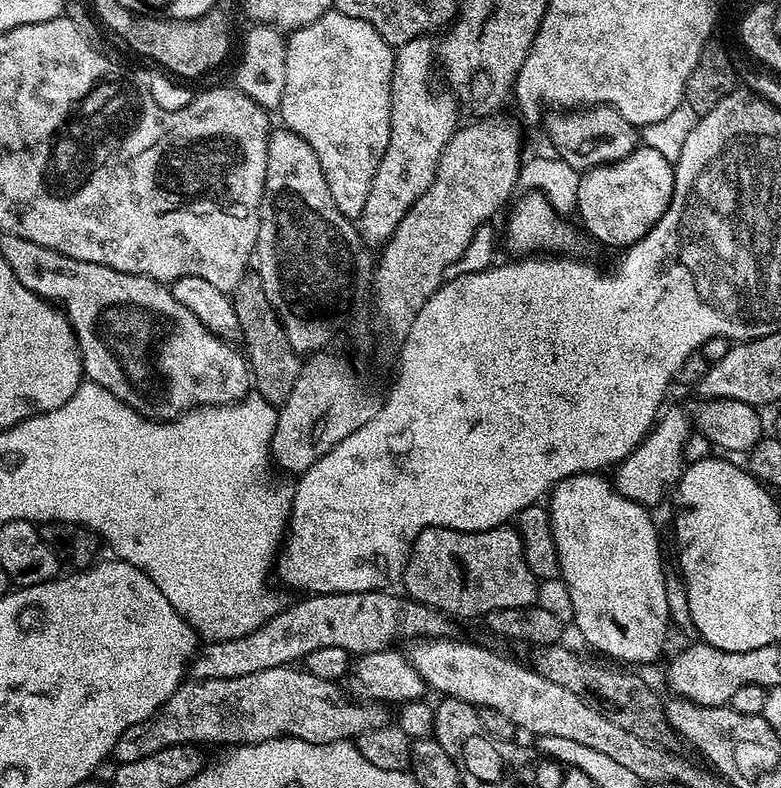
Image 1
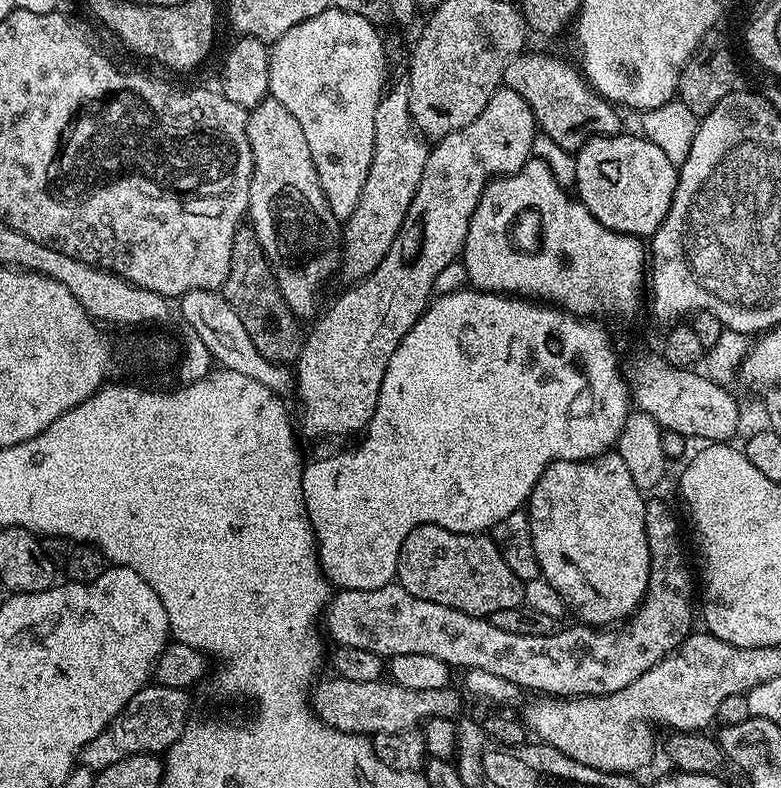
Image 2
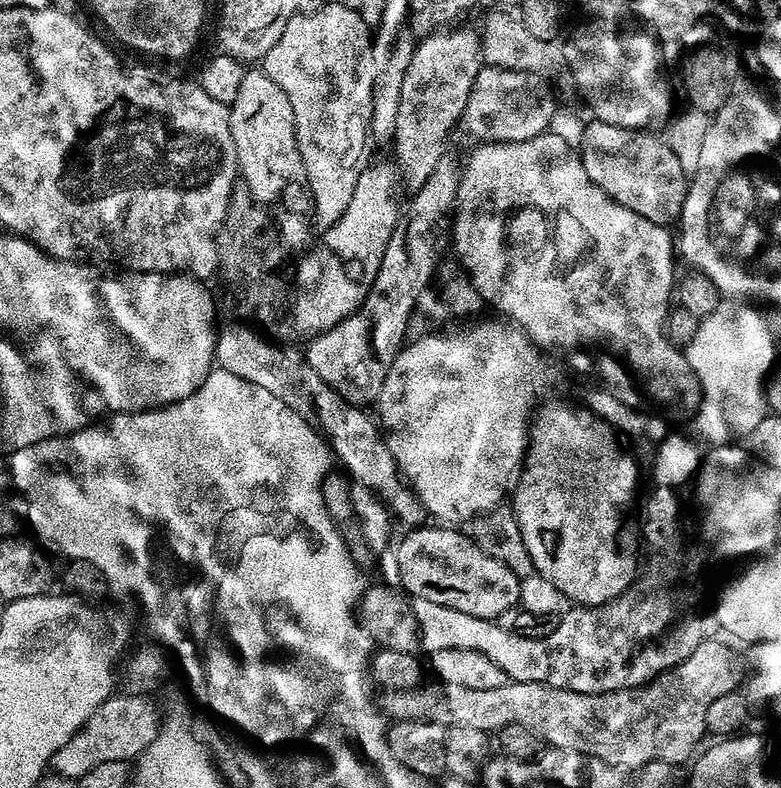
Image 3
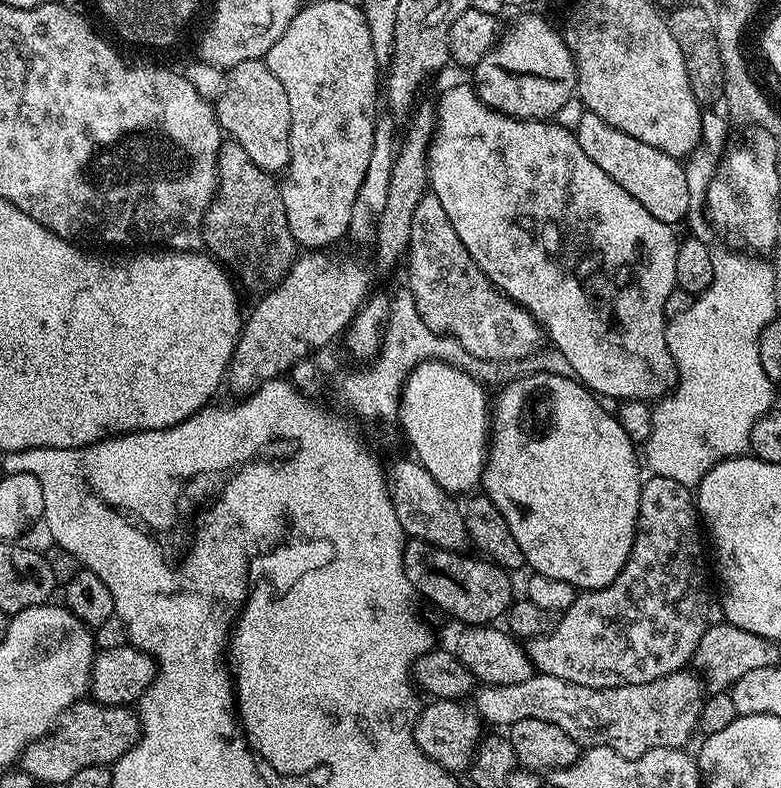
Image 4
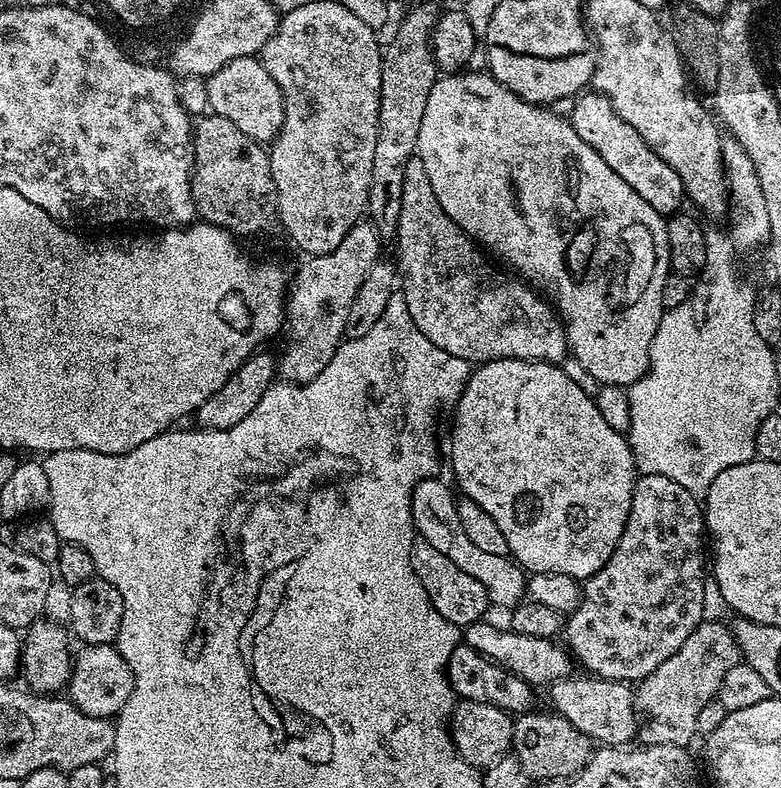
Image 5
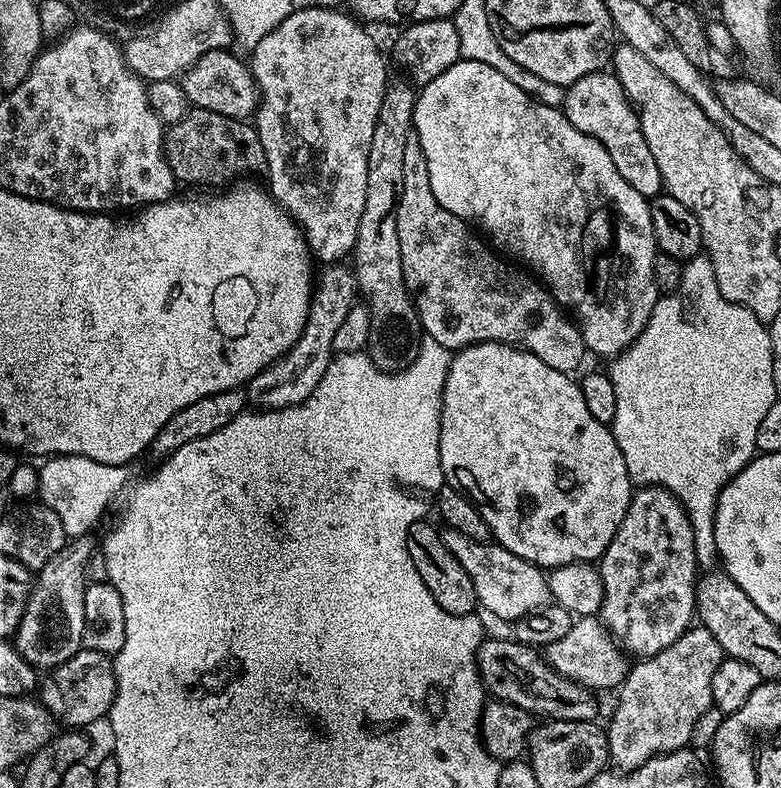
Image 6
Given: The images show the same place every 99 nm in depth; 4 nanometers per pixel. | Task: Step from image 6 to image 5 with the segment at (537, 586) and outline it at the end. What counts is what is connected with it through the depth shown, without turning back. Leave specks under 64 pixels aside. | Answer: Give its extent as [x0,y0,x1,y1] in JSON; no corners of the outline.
[412,478,526,610]

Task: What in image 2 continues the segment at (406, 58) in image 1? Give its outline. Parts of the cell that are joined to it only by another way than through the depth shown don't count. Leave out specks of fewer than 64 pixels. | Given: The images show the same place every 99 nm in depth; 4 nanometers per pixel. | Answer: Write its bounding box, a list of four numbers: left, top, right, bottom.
[342,82,429,282]

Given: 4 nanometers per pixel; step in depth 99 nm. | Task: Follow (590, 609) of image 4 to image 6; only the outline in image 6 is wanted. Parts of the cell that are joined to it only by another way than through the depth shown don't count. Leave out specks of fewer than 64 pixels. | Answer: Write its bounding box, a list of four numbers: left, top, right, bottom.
[598,485,698,658]

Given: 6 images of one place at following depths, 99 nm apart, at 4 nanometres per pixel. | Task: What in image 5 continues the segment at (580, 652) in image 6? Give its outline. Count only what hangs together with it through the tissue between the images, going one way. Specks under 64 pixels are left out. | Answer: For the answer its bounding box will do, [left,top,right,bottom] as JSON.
[462,622,574,686]

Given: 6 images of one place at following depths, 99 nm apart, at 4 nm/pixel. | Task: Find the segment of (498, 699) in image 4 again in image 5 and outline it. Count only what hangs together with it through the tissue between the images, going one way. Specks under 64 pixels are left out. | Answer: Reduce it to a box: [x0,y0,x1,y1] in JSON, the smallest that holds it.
[551,675,638,746]

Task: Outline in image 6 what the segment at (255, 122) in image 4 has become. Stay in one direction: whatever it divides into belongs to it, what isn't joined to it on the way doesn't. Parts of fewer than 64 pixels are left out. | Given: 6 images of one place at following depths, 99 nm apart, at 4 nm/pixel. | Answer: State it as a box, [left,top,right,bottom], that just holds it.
[178,48,260,121]

